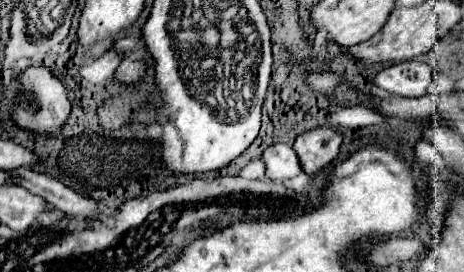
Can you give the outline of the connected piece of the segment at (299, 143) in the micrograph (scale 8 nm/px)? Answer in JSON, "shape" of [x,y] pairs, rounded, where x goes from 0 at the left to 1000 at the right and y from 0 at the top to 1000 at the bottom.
{"shape":[[[690,467],[651,489],[634,518],[634,555],[642,563],[651,629],[664,651],[681,651],[698,614],[707,614],[728,577],[733,526],[737,496],[711,467]]]}

